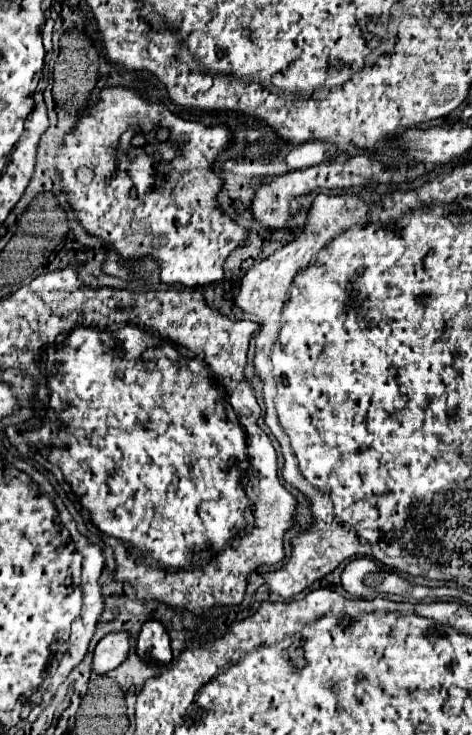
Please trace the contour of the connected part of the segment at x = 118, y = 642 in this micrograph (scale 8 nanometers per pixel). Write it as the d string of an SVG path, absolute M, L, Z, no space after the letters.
M129 633L105 635L93 651L93 663L91 663L93 673L103 675L103 673L115 669L117 665L121 665L125 661L127 651L129 651Z

